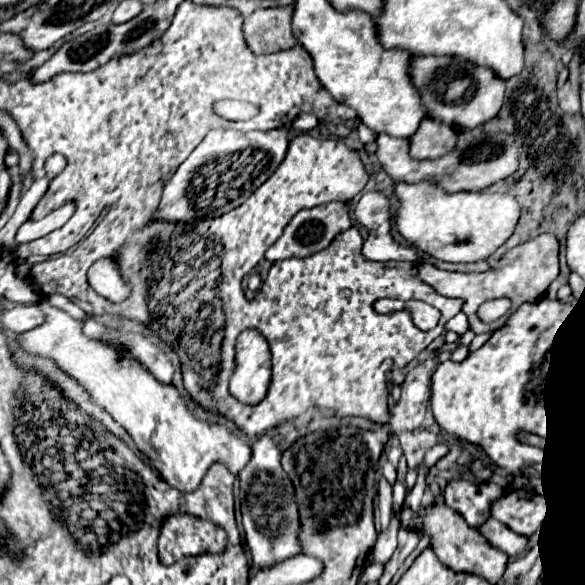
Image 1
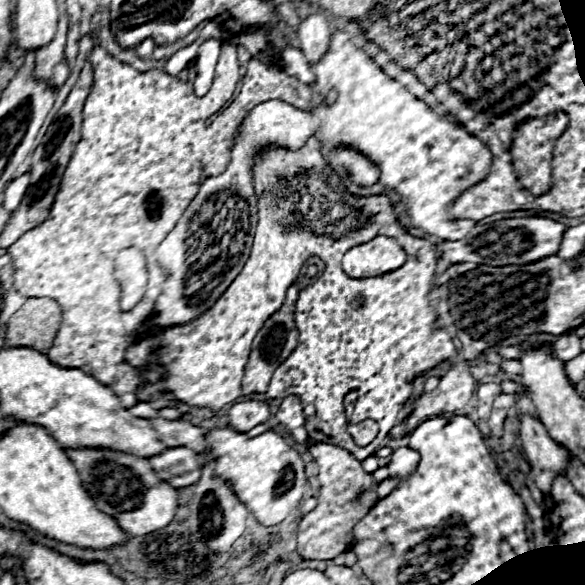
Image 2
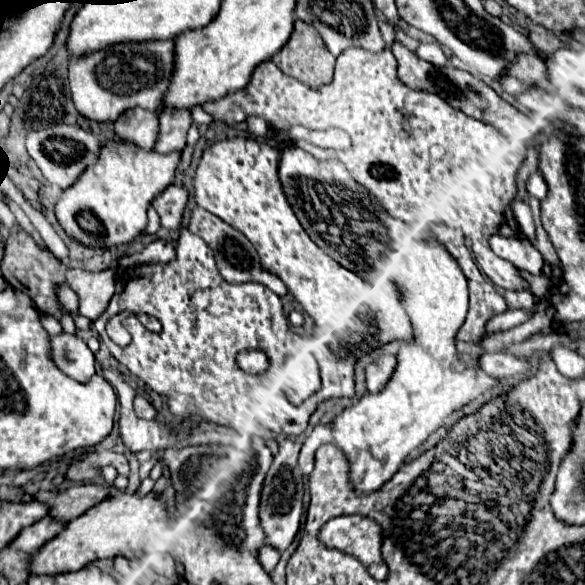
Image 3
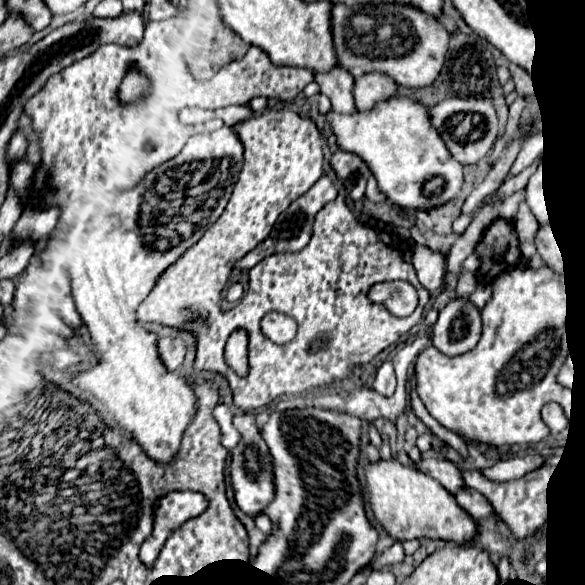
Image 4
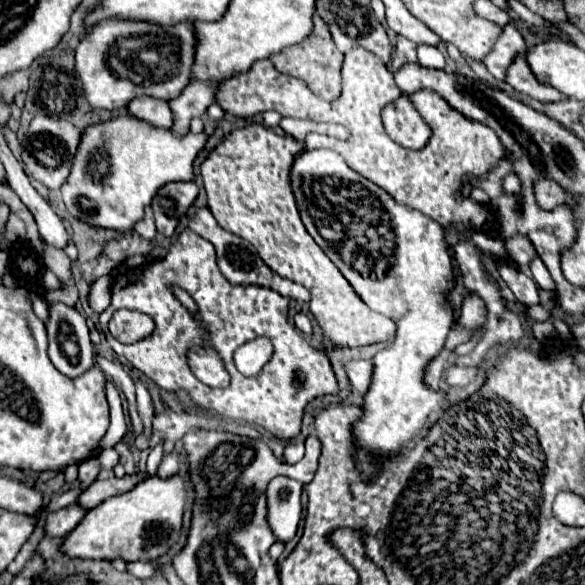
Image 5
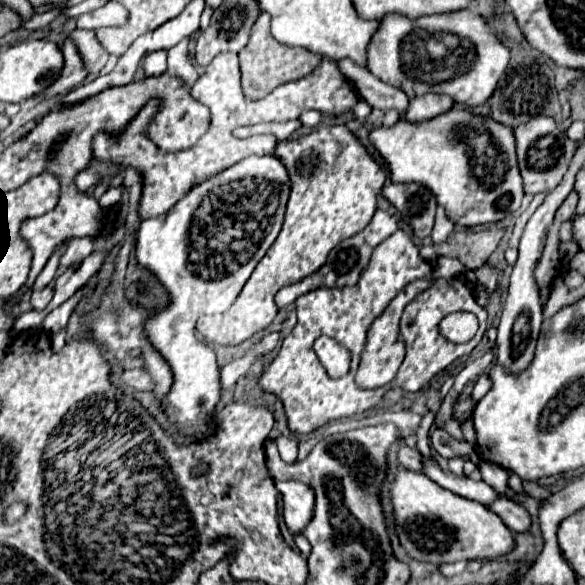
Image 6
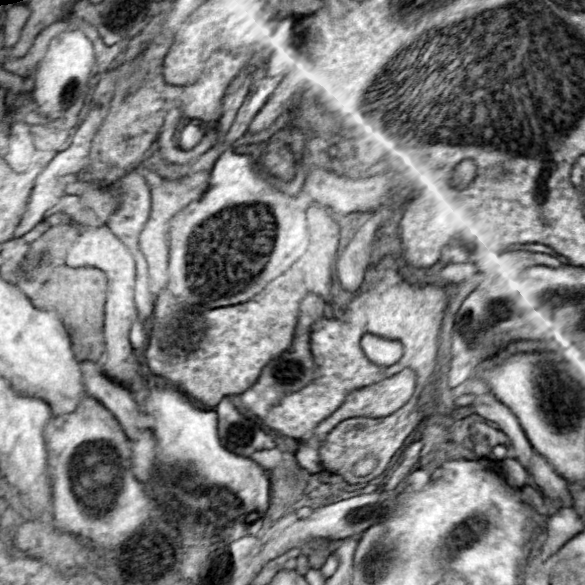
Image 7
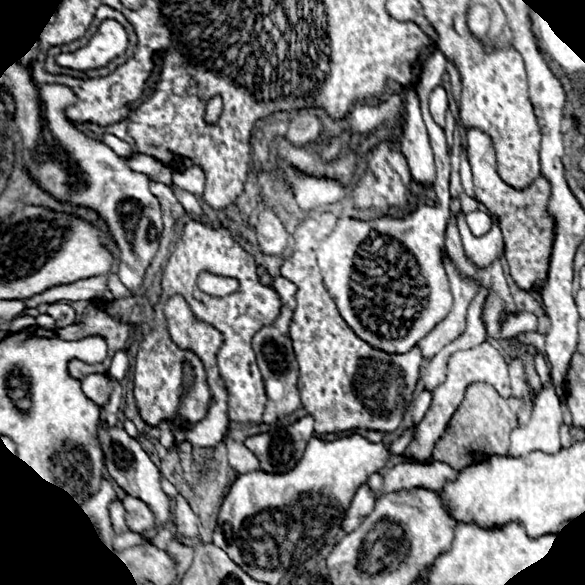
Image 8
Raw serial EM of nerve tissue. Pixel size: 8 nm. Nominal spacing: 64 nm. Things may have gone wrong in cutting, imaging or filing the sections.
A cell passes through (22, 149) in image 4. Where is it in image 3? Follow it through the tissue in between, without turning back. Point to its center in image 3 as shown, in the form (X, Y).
(536, 186)

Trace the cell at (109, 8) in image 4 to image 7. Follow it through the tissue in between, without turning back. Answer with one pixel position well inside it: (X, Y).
(75, 187)

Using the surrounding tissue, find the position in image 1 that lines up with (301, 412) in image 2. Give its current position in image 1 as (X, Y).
(385, 259)

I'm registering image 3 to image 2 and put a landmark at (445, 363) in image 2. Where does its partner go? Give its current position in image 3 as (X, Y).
(162, 430)

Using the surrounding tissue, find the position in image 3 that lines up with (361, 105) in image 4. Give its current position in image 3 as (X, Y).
(155, 138)

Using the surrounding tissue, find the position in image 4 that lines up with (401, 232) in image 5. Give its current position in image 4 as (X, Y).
(130, 214)

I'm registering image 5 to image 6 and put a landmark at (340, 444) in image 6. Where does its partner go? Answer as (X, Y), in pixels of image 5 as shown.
(244, 444)

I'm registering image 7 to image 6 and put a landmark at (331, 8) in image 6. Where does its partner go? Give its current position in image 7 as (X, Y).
(37, 376)

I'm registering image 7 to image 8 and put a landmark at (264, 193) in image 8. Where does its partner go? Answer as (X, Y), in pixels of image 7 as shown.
(375, 224)

